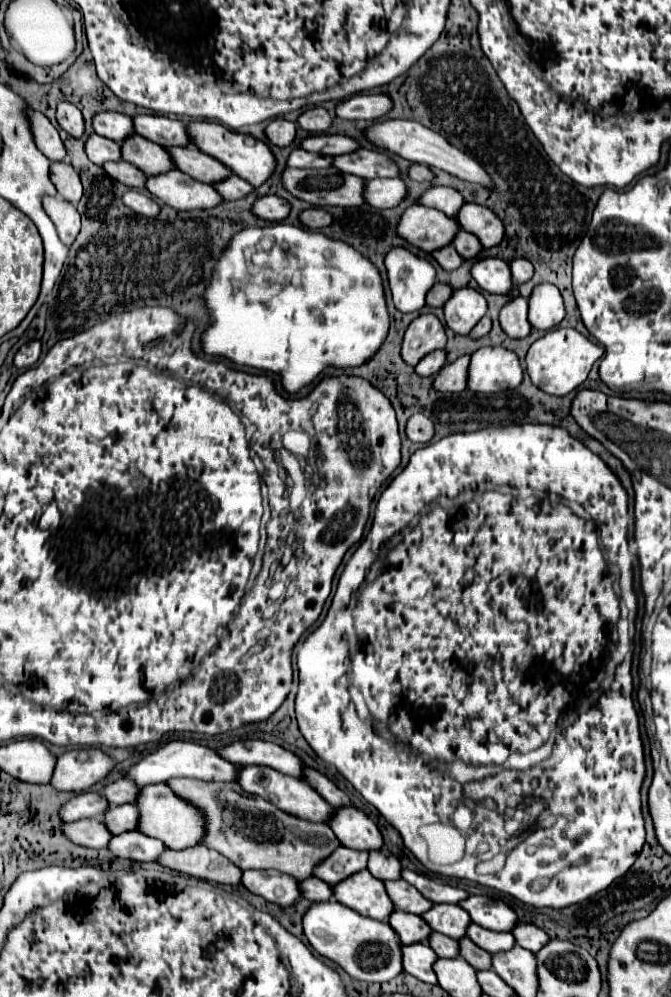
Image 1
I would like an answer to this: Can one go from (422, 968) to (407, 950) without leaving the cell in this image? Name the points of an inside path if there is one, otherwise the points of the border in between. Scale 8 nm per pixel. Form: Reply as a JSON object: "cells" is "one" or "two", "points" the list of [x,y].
{"cells":"one","points":[[415,960]]}

